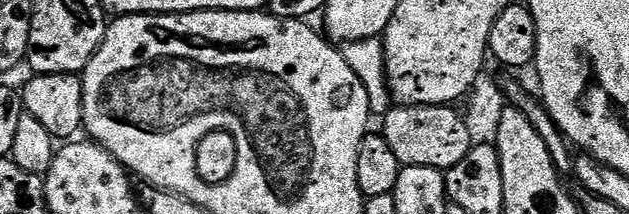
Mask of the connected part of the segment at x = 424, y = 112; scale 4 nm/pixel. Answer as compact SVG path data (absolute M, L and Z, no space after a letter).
M394 105L384 115L383 135L401 166L426 166L442 172L449 170L473 147L466 119L456 114L452 105L402 106Z

